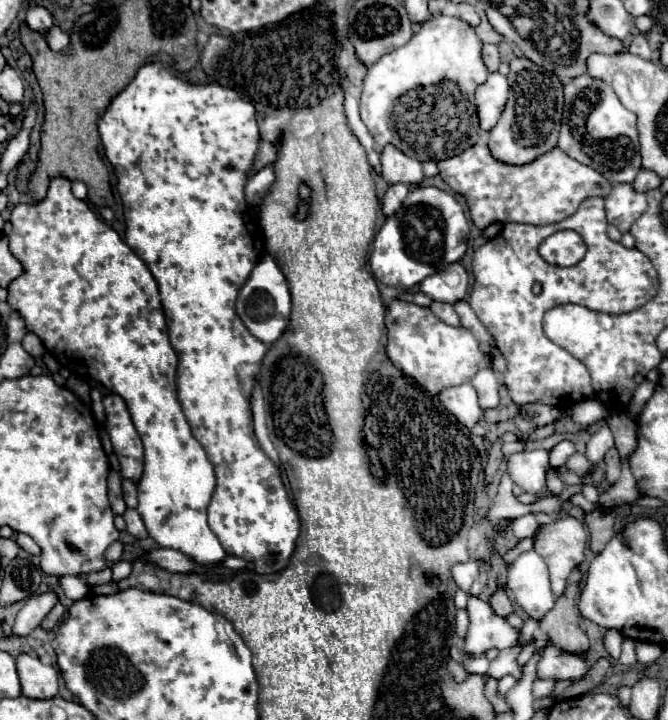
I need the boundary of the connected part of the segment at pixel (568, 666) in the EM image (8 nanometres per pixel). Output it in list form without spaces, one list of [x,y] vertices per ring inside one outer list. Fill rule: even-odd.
[[[547,640],[541,660],[537,662],[537,676],[539,678],[555,678],[555,680],[579,680],[587,674],[585,662],[577,654],[569,654],[557,648],[551,640]]]

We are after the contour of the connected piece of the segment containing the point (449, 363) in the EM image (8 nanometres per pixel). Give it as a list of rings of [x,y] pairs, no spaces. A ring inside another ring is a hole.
[[[393,300],[391,306],[387,308],[385,324],[387,324],[387,356],[389,356],[389,360],[395,364],[395,368],[399,368],[405,376],[411,376],[429,394],[439,394],[447,386],[457,386],[457,384],[469,382],[483,364],[483,354],[481,354],[473,334],[463,326],[453,328],[453,326],[441,322],[439,318],[433,316],[431,308]]]

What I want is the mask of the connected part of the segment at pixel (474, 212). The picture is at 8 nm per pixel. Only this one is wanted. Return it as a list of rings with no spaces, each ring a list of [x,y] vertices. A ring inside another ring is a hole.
[[[477,142],[465,152],[437,162],[439,176],[445,184],[463,194],[469,206],[469,216],[479,230],[493,222],[521,222],[521,224],[555,224],[569,218],[585,198],[609,196],[611,182],[597,170],[569,158],[561,148],[553,148],[529,164],[505,164],[493,158],[487,144]]]

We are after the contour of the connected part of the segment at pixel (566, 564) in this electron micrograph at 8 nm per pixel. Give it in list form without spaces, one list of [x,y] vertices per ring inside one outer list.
[[[559,514],[557,520],[553,520],[549,524],[541,524],[539,530],[535,532],[535,552],[545,560],[547,568],[549,568],[549,580],[551,580],[551,588],[553,588],[555,596],[561,596],[571,570],[583,562],[587,542],[589,542],[589,536],[585,532],[583,522],[569,514]]]

